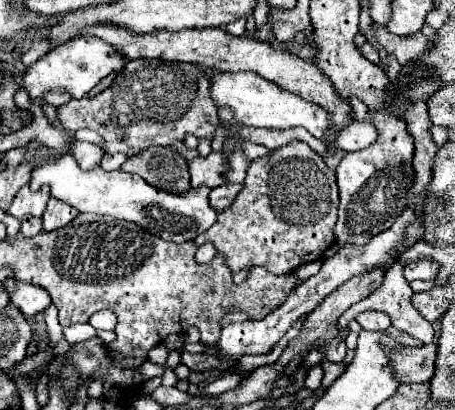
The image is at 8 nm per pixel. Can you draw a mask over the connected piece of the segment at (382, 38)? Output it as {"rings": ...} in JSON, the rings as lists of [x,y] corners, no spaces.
{"rings":[[[373,24],[373,36],[377,38],[377,42],[389,52],[389,54],[395,54],[399,64],[407,64],[415,58],[419,58],[419,54],[423,54],[425,46],[427,46],[427,36],[423,36],[421,32],[417,34],[411,34],[411,36],[395,36],[395,34],[389,34],[385,26],[377,26]]]}

